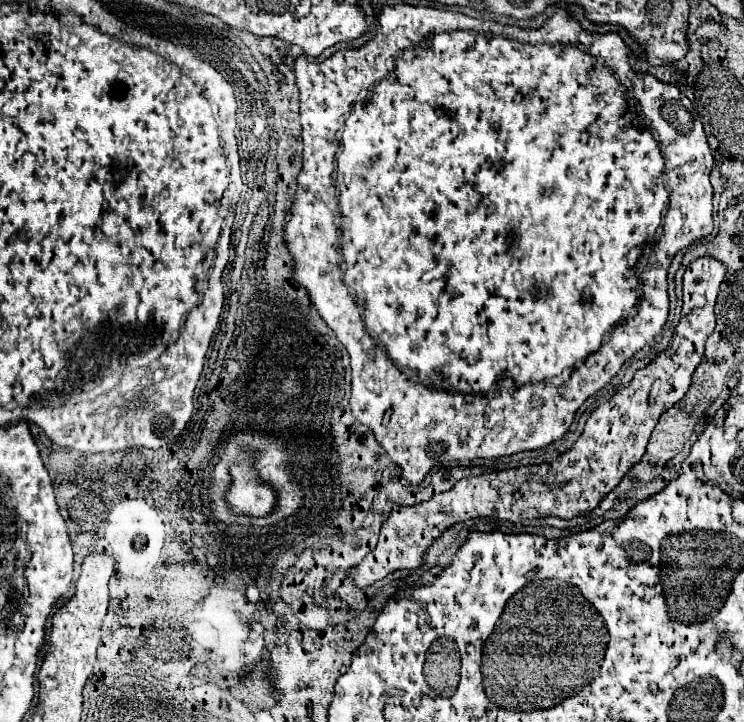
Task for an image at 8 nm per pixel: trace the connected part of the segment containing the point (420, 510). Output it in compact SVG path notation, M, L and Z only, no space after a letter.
M702 256L686 268L682 316L670 340L670 350L662 350L648 366L636 370L626 388L618 390L608 402L598 406L588 416L582 436L570 450L552 462L462 478L452 490L436 494L428 502L414 506L394 506L388 520L382 524L376 550L352 570L354 582L364 588L376 580L382 580L388 572L420 566L432 540L452 524L468 518L490 516L498 520L520 522L528 518L558 516L570 520L578 514L588 514L594 510L600 498L612 492L626 472L644 456L658 418L688 392L690 376L704 356L704 342L716 326L714 304L724 274L726 268L722 262L710 256Z

